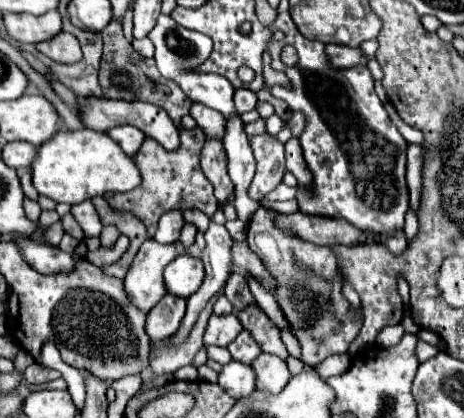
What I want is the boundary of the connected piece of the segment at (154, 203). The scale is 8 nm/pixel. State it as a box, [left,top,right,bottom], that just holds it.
[104,127,218,231]

